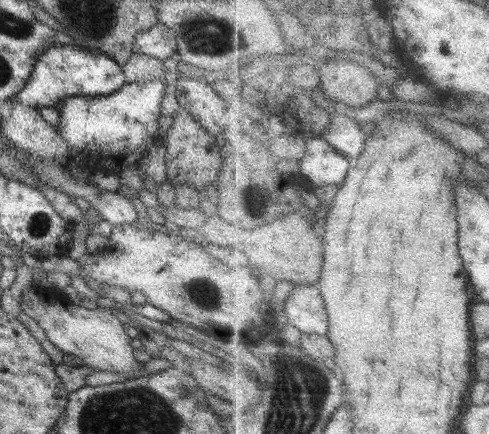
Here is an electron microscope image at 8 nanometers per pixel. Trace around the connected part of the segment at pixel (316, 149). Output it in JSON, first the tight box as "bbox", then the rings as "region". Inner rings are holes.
{"bbox":[303,136,355,188],"region":[[[314,136],[308,143],[303,173],[310,180],[310,184],[315,188],[328,184],[342,185],[355,161],[342,154],[323,136]]]}

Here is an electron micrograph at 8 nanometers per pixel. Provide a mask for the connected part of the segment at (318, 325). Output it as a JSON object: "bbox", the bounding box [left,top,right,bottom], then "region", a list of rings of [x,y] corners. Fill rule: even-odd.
{"bbox":[284,285,331,336],"region":[[[298,285],[284,308],[289,322],[302,334],[329,336],[331,316],[320,285]]]}

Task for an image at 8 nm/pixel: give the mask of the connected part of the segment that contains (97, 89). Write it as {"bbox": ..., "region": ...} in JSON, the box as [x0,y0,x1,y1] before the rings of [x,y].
{"bbox":[14,44,127,110],"region":[[[78,44],[52,45],[33,64],[30,76],[24,88],[14,96],[14,100],[23,102],[37,110],[38,107],[56,107],[69,96],[102,96],[119,91],[127,82],[123,68],[112,57],[100,51],[93,51]]]}

